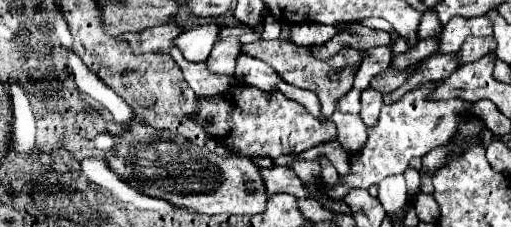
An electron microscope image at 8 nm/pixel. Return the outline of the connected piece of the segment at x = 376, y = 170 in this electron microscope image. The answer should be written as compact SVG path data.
M427 81L427 83L421 83L417 89L405 93L399 101L391 105L383 105L377 125L367 129L369 139L367 139L367 145L359 151L359 159L351 161L351 175L343 179L345 187L327 191L327 195L333 199L343 199L345 193L353 187L367 189L369 185L377 185L389 175L399 175L409 167L409 161L413 157L423 157L435 147L443 147L451 143L459 135L459 125L465 125L469 121L481 121L479 115L467 111L473 105L469 101L429 99L429 93L433 93L435 89L437 89L437 81Z

